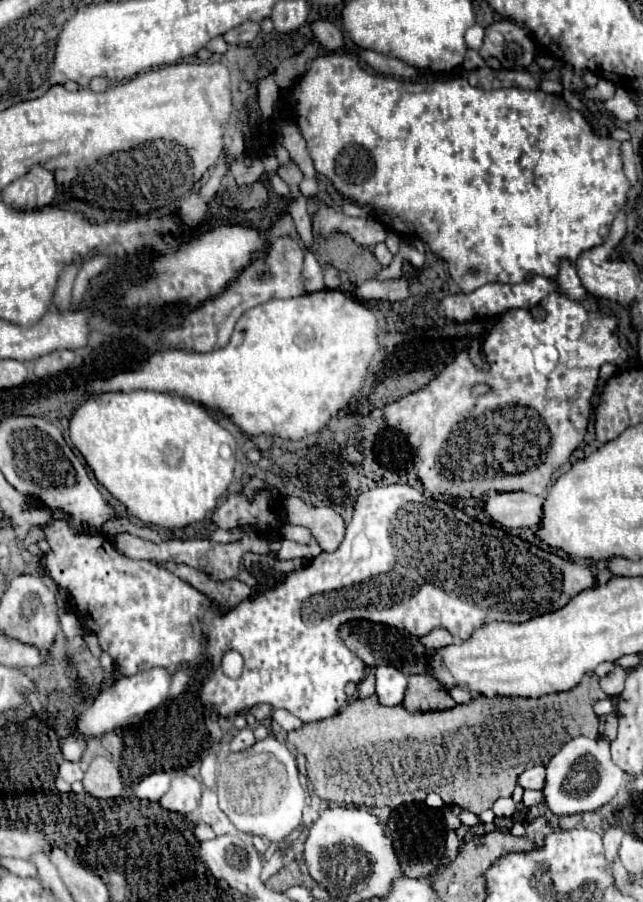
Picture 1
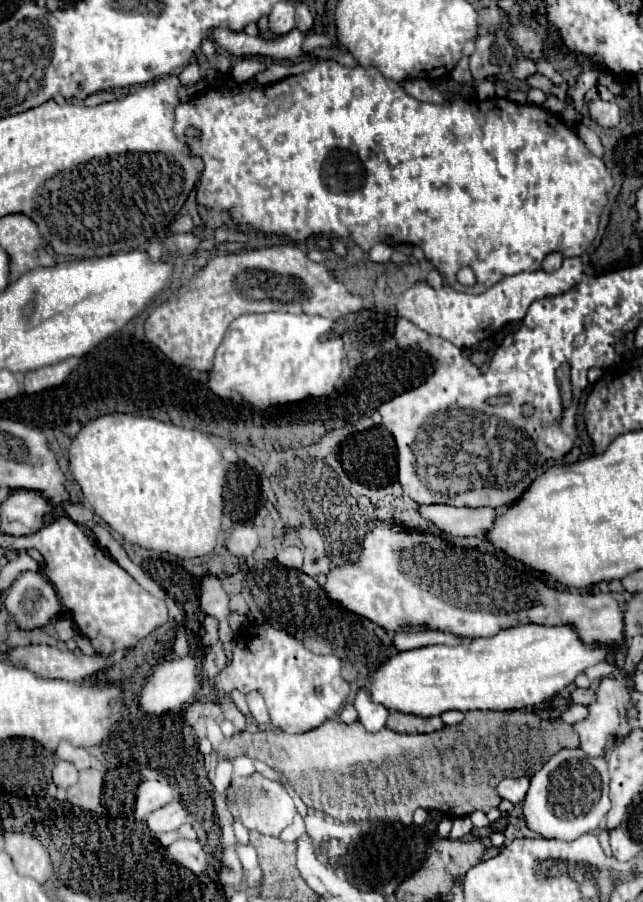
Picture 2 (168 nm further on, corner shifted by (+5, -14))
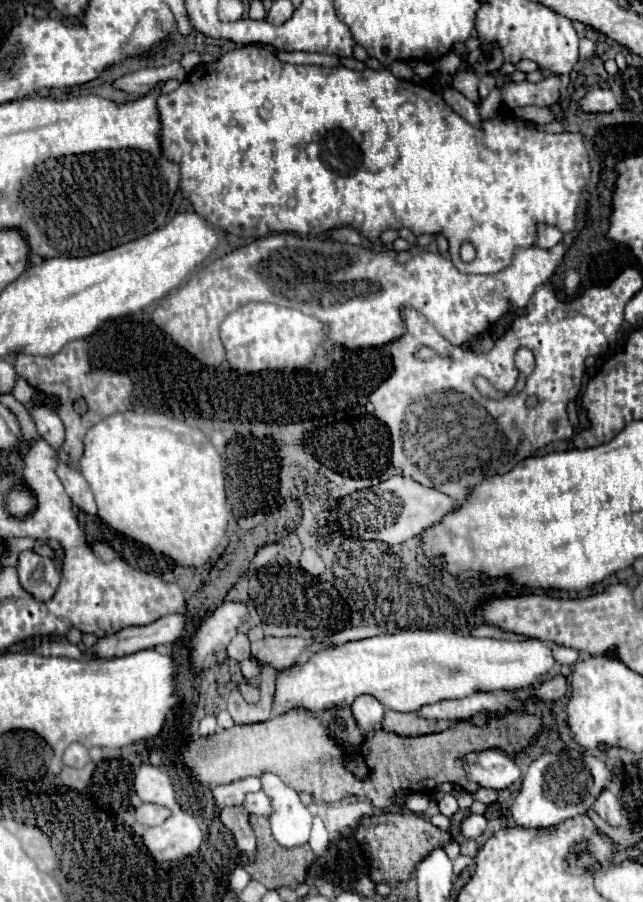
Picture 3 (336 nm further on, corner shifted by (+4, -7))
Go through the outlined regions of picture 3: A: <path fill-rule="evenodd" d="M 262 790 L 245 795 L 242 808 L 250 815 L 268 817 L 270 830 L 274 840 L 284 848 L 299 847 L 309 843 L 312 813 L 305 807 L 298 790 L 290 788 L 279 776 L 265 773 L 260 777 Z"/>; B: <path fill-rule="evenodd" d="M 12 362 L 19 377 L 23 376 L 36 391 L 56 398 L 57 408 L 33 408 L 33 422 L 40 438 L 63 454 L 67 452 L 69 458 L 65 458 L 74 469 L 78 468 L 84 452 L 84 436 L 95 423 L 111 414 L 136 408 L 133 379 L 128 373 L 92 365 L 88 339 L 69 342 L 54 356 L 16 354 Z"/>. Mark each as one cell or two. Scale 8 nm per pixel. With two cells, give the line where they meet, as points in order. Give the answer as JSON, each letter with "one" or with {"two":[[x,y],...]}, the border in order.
{"A":{"two":[[262,789],[270,802],[271,810],[268,817]]},"B":{"two":[[57,408],[58,416],[62,421],[65,431],[61,450]]}}

